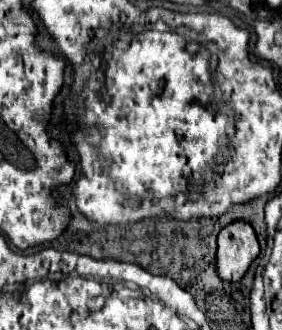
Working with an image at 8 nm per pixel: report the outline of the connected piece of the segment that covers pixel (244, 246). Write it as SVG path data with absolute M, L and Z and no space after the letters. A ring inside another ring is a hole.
M244 220L230 222L218 234L218 276L226 282L238 282L258 254L254 228Z

